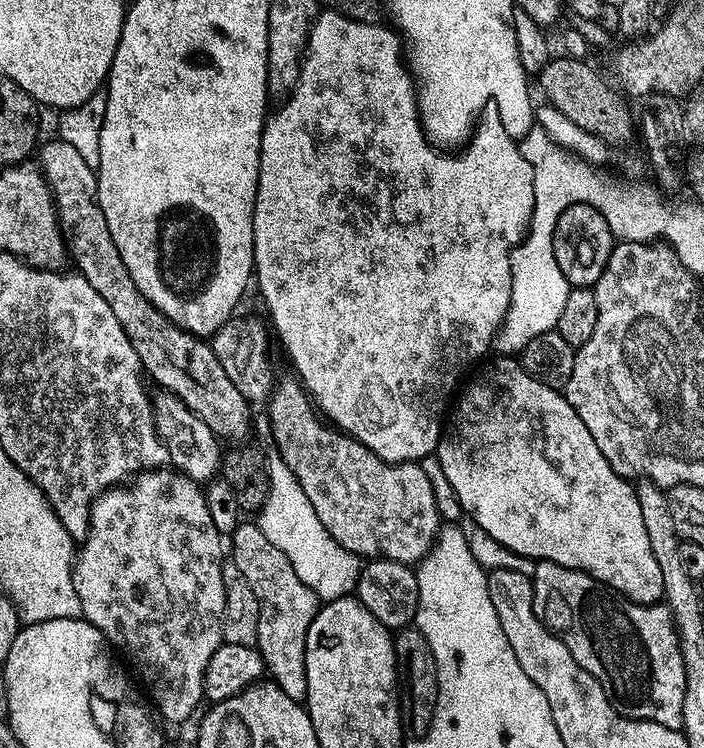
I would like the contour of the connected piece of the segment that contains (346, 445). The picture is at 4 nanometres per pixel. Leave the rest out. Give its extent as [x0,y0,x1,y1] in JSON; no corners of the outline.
[286,430,442,566]

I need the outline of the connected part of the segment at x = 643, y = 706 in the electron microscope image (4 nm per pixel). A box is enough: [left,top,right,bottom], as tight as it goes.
[535,560,682,729]

